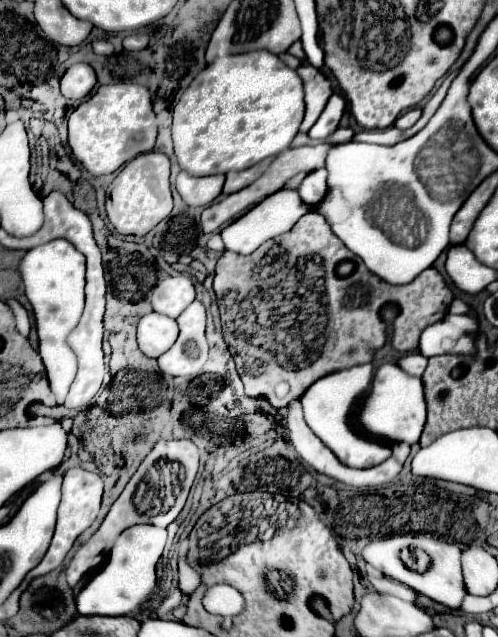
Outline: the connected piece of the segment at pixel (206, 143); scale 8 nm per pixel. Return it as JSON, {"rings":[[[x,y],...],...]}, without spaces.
{"rings":[[[269,51],[217,57],[181,93],[173,109],[177,163],[191,175],[243,171],[287,149],[303,121],[303,81]]]}

